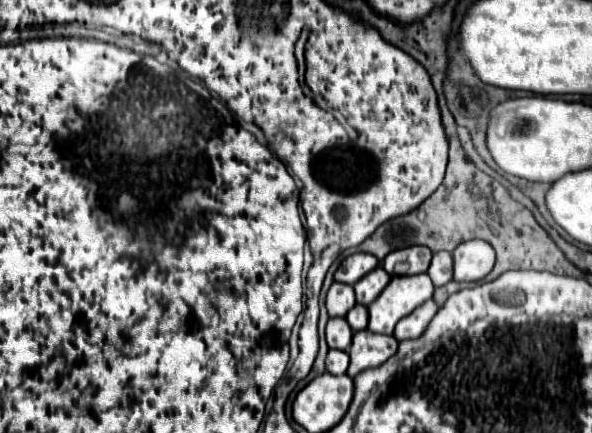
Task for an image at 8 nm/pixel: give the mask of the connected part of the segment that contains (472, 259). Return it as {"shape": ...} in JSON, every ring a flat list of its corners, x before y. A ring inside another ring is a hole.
{"shape":[[470,239,454,249,454,279,474,283,484,279,496,261,494,249,482,239]]}

